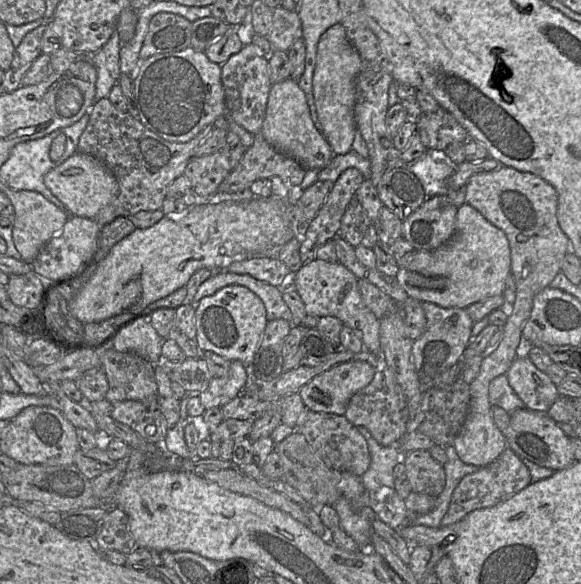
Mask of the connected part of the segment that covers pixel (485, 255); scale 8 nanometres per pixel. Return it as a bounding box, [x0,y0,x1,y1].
[396,203,511,309]

